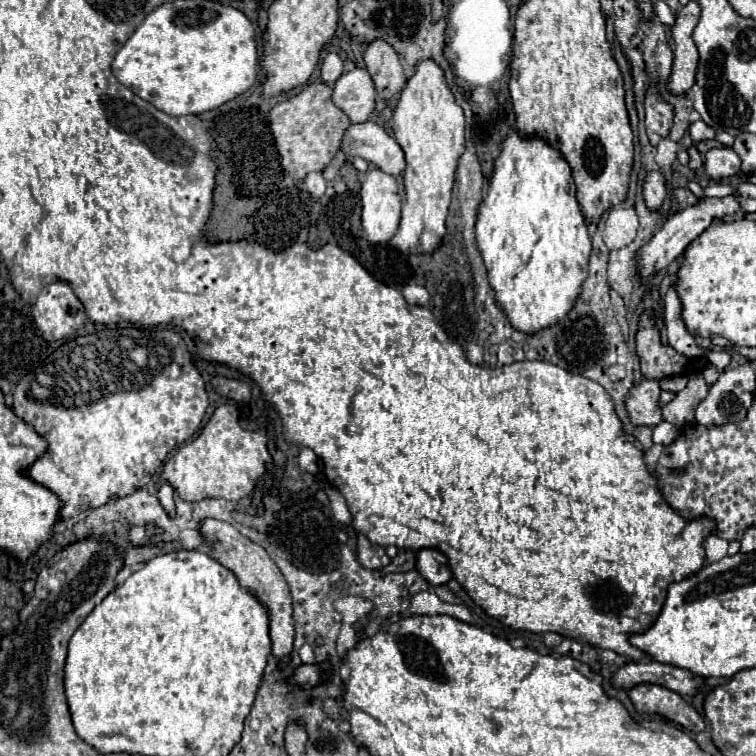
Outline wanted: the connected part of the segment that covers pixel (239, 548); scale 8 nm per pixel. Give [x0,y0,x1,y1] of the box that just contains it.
[202,520,294,666]

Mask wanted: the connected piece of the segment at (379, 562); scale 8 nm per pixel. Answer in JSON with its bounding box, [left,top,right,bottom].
[358,534,390,570]

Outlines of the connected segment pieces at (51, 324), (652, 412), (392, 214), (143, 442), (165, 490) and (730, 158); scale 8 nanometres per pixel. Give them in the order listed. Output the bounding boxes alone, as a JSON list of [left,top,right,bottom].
[[32,282,86,342],[624,380,662,426],[360,168,402,244],[12,326,206,520],[158,484,174,516],[704,148,740,180]]

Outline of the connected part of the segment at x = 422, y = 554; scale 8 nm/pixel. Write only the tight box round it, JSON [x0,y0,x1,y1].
[416,548,452,586]

